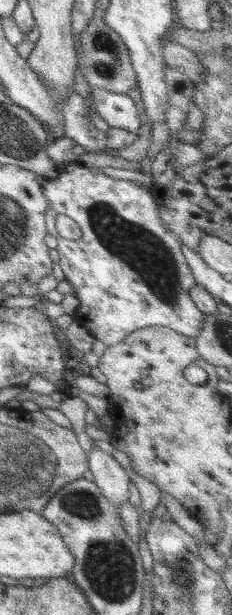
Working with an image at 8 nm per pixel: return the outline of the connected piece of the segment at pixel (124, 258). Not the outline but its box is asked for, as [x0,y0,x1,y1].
[41,163,204,348]

